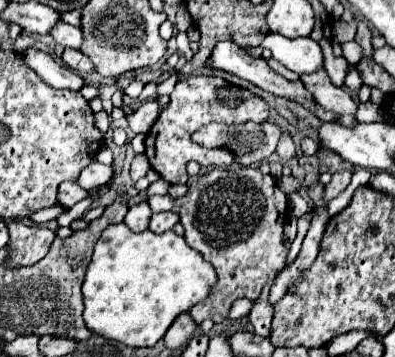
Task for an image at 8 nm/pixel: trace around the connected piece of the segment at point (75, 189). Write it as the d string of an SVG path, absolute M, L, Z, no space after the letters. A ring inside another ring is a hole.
M67 181L67 183L61 183L59 185L59 195L57 195L57 201L65 207L73 207L77 201L85 199L89 193L95 193L95 191L85 191L81 189L75 181Z

